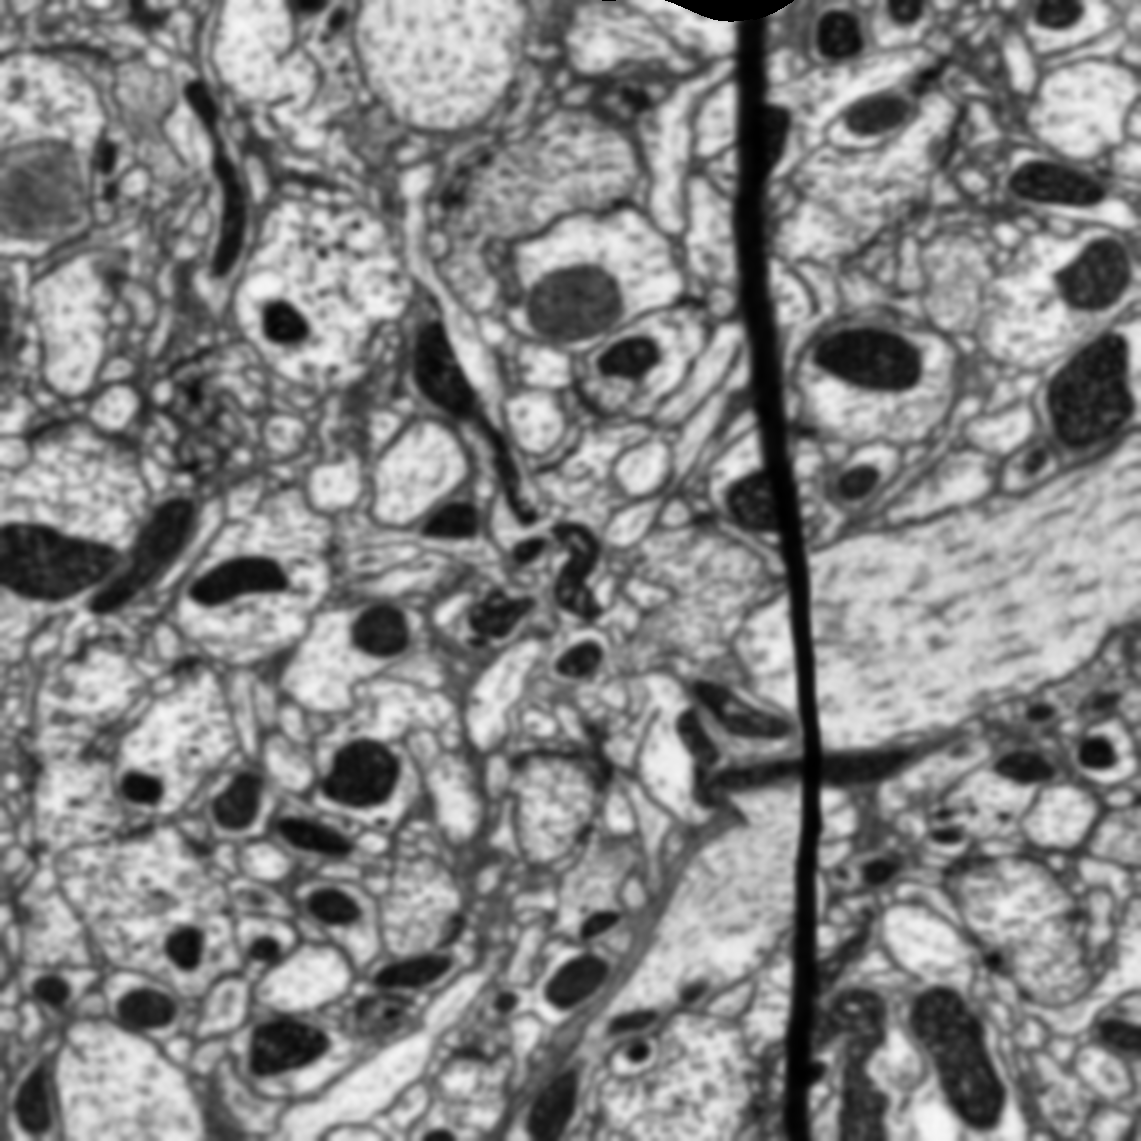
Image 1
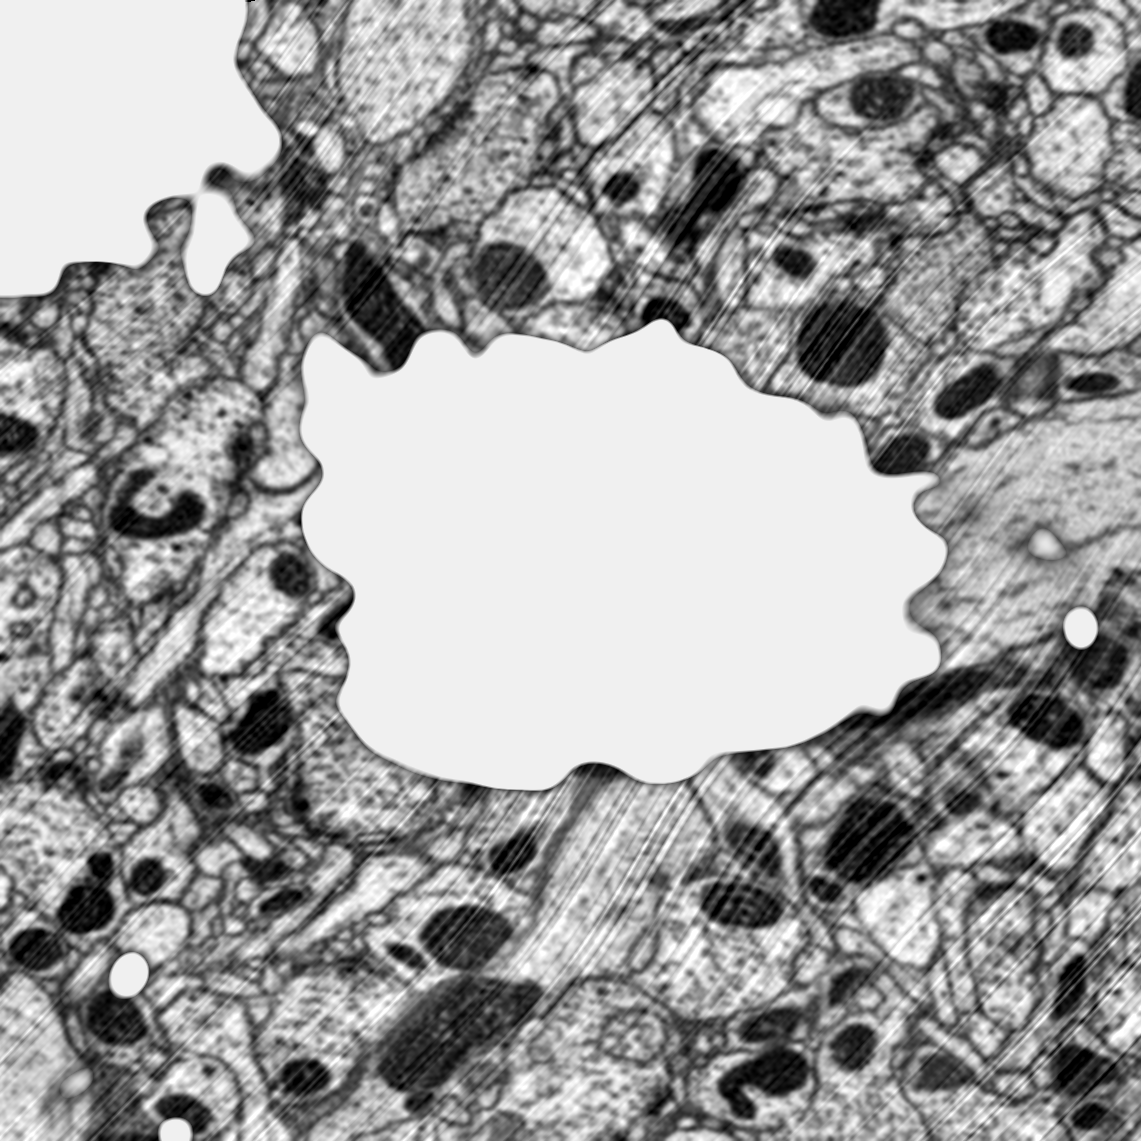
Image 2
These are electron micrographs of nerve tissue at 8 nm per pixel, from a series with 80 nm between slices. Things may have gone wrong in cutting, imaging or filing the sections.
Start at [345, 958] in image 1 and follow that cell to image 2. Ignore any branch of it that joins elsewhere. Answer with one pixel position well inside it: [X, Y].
[152, 935]

